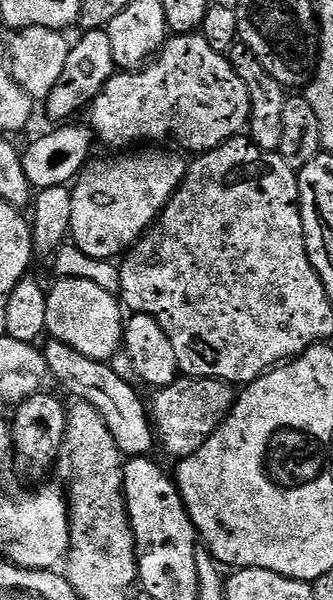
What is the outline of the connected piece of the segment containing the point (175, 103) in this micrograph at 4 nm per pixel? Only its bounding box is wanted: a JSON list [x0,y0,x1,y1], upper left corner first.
[88,34,250,154]

